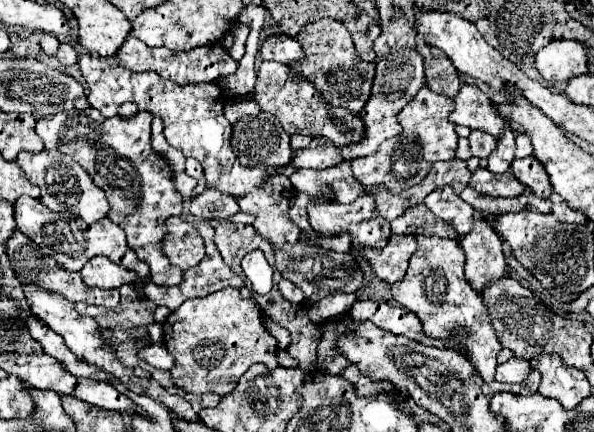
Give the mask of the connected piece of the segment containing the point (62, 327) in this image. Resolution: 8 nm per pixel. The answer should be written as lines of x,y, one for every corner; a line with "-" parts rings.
26,285
24,287
24,295
30,303
30,309
36,317
40,317
52,331
56,331
58,335
64,337
66,341
66,347
82,357
86,363
118,377
118,361
114,359
114,353
106,347
104,339
98,335
98,325
96,325
96,319
92,317
84,317
84,315
78,315
76,309
74,309
74,303
70,303
68,299
64,299
62,295
56,295
56,293
50,293
50,291
44,291
44,289
38,289
38,287
32,287
32,285

